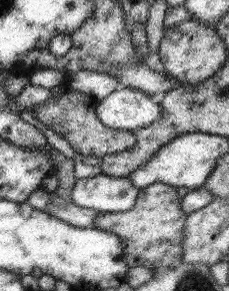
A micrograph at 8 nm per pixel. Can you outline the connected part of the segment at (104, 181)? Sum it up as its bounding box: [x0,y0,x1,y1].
[72,174,140,213]

